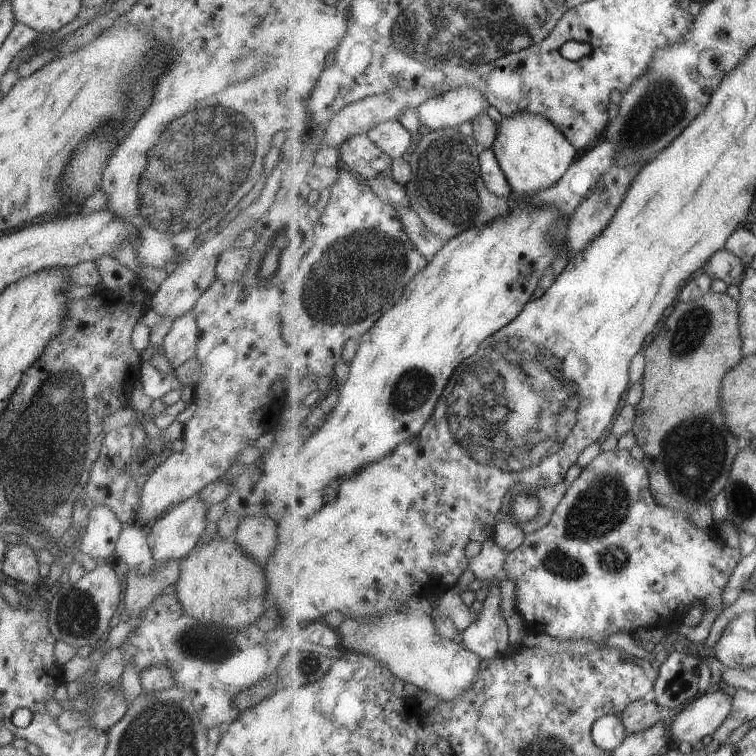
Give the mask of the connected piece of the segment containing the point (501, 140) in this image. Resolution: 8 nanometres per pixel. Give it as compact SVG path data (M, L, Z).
M531 111L503 116L498 124L498 135L493 147L512 186L513 195L519 198L533 196L555 185L578 160L581 153L581 150L563 134L560 126L544 114Z

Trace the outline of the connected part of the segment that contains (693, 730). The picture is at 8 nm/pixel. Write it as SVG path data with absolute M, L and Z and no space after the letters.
M715 691L690 701L670 725L673 741L686 747L689 742L712 735L731 714L732 699L729 693Z

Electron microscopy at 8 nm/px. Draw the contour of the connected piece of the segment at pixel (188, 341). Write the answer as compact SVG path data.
M192 309L176 316L167 334L162 338L160 352L165 355L173 370L196 353L198 330Z

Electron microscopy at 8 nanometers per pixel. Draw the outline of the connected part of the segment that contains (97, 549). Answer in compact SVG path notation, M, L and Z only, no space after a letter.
M95 505L88 512L85 532L78 548L97 562L108 563L114 558L114 548L122 527L107 505Z

